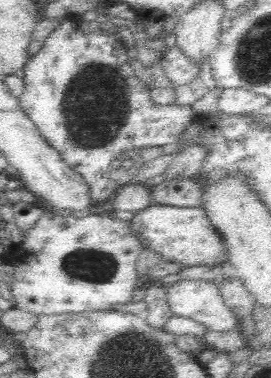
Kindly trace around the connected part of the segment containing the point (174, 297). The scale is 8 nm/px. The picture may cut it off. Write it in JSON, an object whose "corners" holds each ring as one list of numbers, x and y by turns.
{"corners":[[167,280,167,291,172,315,193,319,213,333,225,333,240,327,240,320,227,307,216,282]]}

